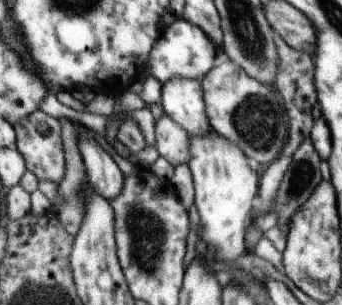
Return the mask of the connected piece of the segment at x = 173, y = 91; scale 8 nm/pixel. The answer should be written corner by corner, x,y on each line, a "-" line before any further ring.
171,77
161,85
160,101
163,113
190,134
203,134
209,127
198,80

